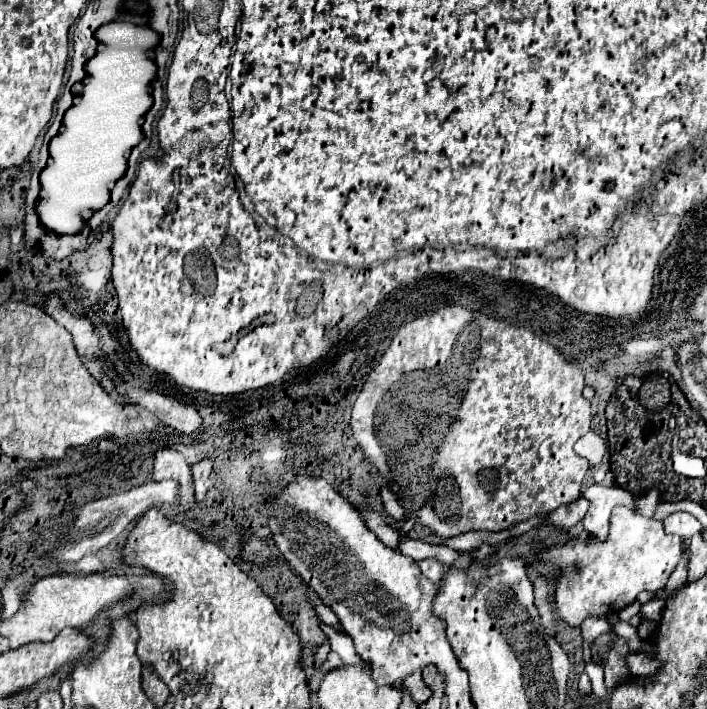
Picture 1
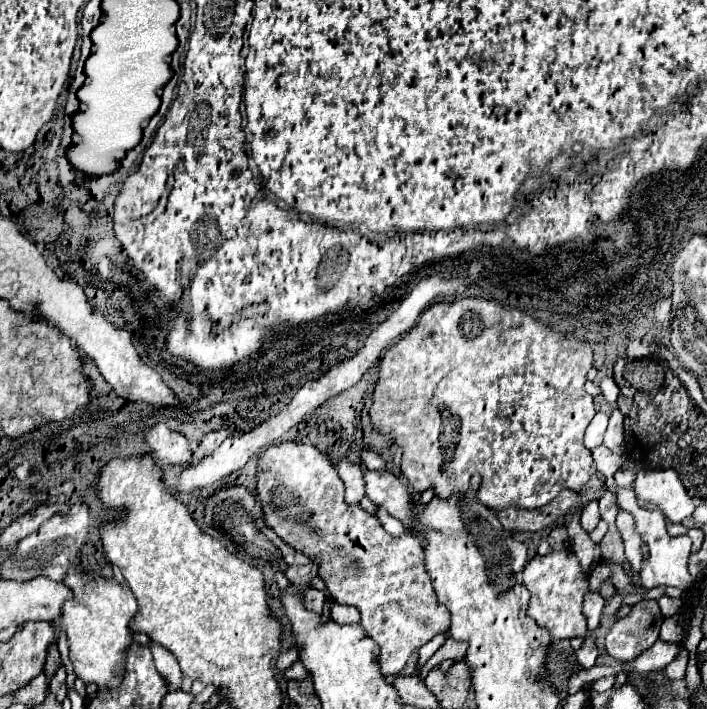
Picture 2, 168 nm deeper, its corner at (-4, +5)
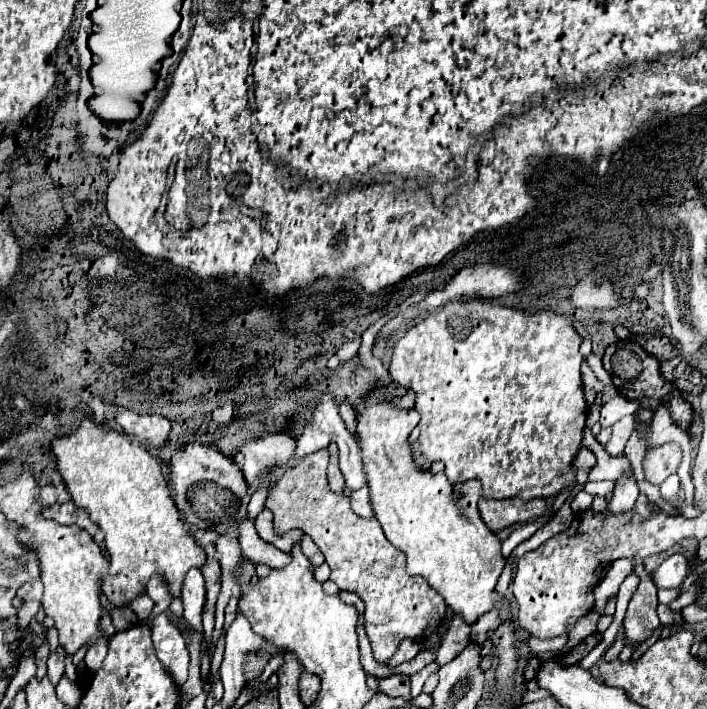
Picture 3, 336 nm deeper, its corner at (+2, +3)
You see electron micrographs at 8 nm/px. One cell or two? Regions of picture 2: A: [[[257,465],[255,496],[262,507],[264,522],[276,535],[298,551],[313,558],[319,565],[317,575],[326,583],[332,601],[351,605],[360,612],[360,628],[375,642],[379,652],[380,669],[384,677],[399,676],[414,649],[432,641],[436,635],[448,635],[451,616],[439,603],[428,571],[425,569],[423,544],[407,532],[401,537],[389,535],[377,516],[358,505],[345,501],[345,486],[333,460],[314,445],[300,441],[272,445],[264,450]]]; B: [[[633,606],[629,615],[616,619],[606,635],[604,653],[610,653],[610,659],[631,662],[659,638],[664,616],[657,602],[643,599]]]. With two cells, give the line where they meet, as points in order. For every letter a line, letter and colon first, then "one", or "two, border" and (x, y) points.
A: one
B: one

